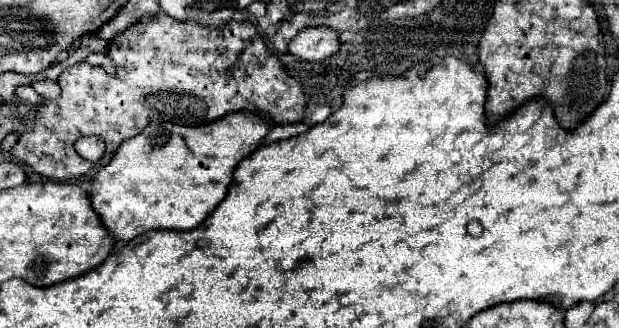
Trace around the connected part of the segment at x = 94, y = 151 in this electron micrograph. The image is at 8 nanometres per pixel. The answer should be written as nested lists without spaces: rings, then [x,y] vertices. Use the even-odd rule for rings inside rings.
[[[79,139],[77,143],[75,143],[75,149],[77,149],[77,153],[83,157],[83,159],[87,159],[87,161],[99,161],[101,157],[103,157],[103,153],[105,153],[105,145],[83,145],[83,139]]]

